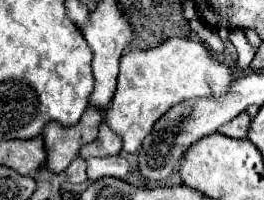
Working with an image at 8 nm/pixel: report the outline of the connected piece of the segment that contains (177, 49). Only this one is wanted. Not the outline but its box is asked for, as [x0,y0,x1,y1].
[105,38,233,152]

